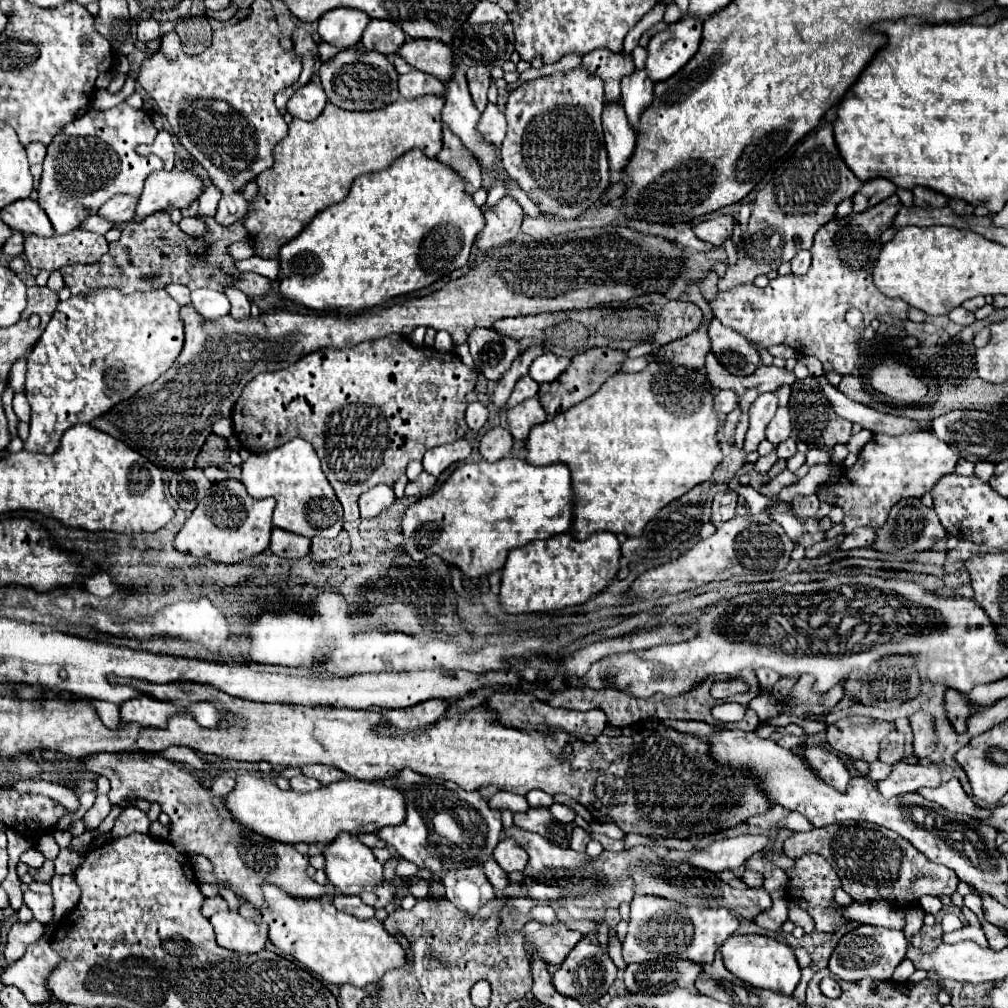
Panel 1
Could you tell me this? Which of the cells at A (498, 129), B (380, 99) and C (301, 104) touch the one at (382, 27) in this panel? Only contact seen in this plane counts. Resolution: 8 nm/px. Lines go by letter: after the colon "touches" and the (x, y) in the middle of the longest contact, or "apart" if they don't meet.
A: apart
B: touches (378, 52)
C: apart

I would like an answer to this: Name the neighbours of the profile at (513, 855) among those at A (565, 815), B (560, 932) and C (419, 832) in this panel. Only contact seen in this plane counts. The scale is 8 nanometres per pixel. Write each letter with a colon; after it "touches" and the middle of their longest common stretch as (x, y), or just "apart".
A: apart
B: apart
C: touches (496, 845)

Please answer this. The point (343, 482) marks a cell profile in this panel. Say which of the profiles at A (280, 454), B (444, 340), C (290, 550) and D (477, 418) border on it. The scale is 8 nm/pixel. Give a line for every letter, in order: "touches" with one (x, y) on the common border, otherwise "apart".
A: touches (320, 466)
B: touches (442, 351)
C: apart
D: touches (464, 417)

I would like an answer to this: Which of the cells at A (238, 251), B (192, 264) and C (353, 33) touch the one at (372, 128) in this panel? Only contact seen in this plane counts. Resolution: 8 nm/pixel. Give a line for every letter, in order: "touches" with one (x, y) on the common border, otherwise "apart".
A: touches (254, 246)
B: touches (246, 229)
C: apart

